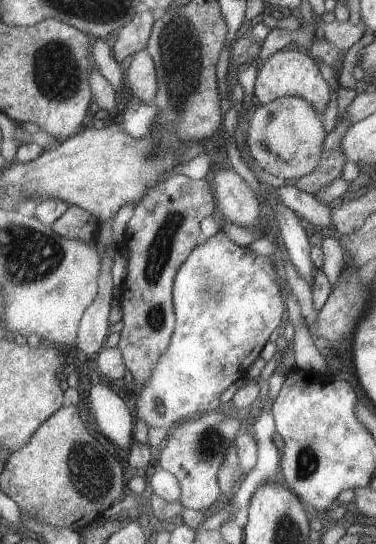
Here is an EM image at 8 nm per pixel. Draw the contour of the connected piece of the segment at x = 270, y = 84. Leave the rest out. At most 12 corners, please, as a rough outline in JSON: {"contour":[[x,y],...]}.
{"contour":[[282,49],[256,73],[259,106],[295,96],[323,115],[329,89],[309,56]]}

